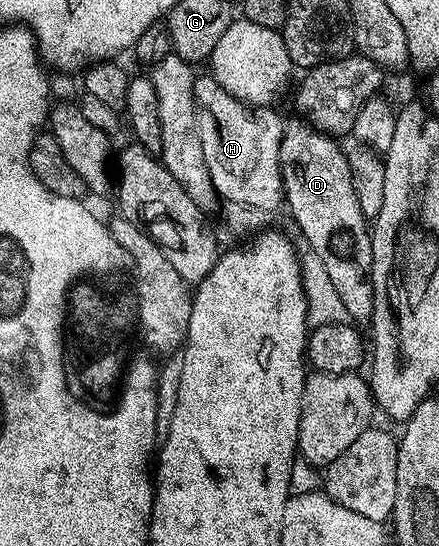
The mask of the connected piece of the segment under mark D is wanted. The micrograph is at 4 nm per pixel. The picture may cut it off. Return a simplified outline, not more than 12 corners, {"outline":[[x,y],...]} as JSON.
{"outline":[[293,117],[281,194],[350,320],[373,318],[370,228],[334,136]]}

